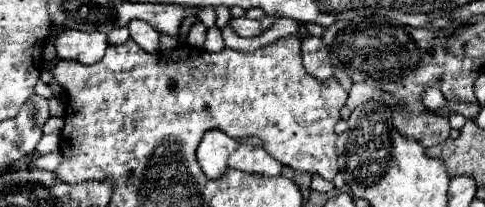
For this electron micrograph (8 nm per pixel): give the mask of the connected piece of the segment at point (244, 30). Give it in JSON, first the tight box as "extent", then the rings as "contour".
{"extent":[229,16,277,36],"contour":[[[263,16],[261,20],[249,20],[249,18],[231,18],[229,26],[239,34],[239,36],[257,36],[263,34],[273,22],[277,20],[277,16]]]}

